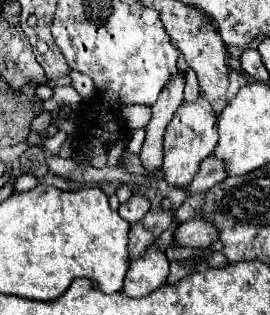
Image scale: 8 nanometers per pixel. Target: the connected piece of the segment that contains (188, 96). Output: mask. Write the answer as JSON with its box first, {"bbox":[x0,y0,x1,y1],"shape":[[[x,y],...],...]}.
{"bbox":[184,70,198,102],"shape":[[[192,70],[186,72],[186,88],[184,88],[184,102],[194,102],[198,96],[198,78]]]}

